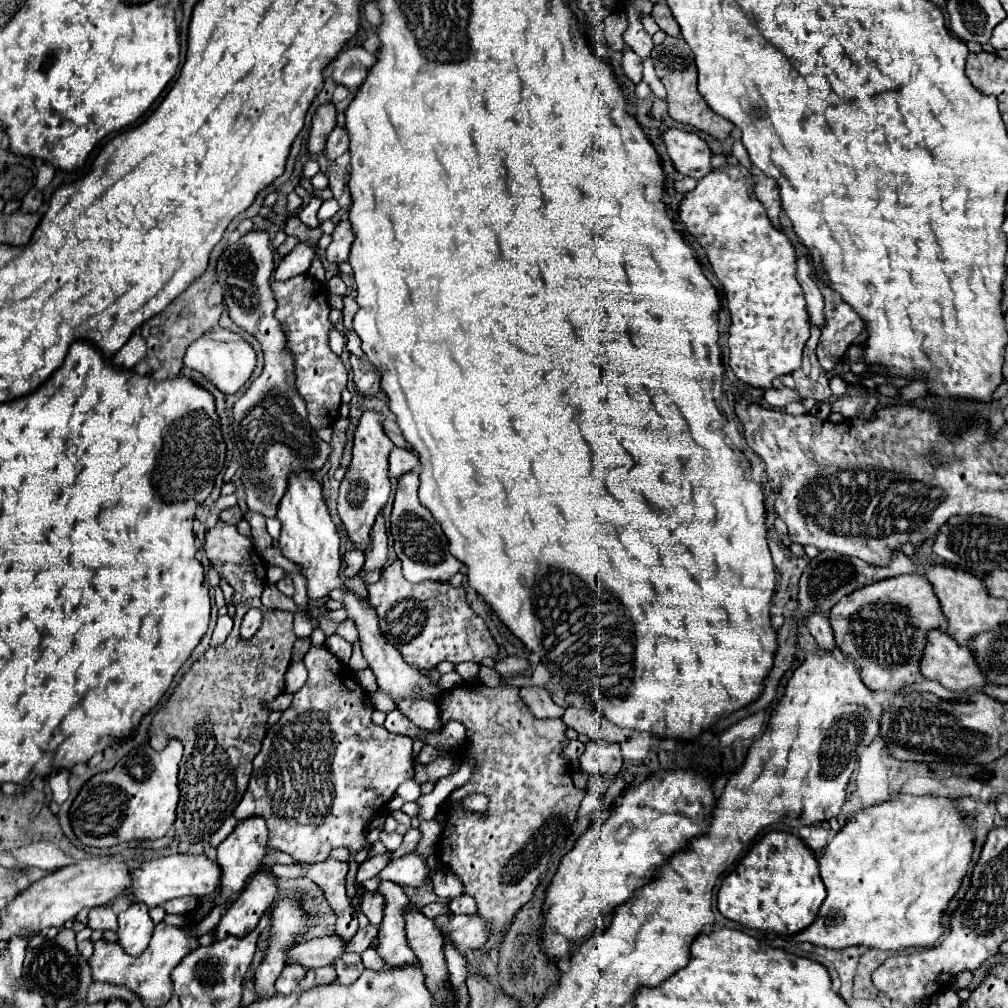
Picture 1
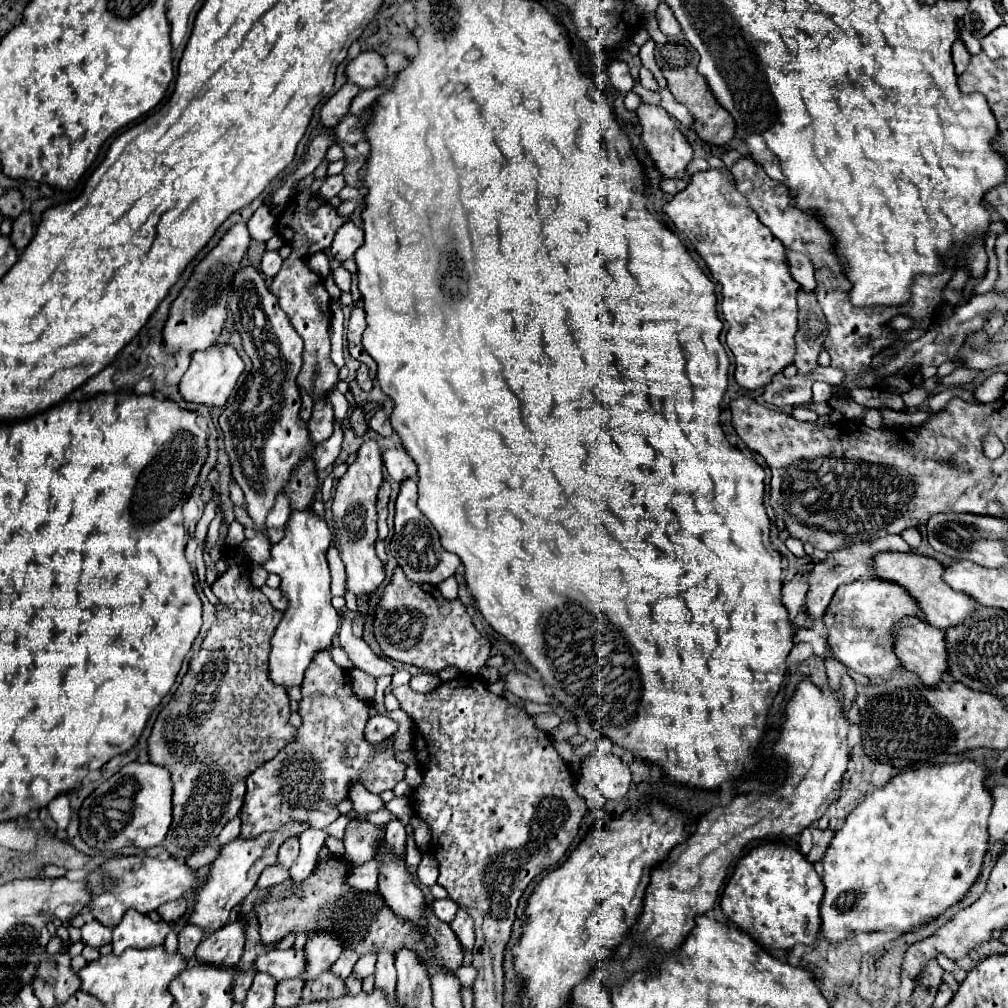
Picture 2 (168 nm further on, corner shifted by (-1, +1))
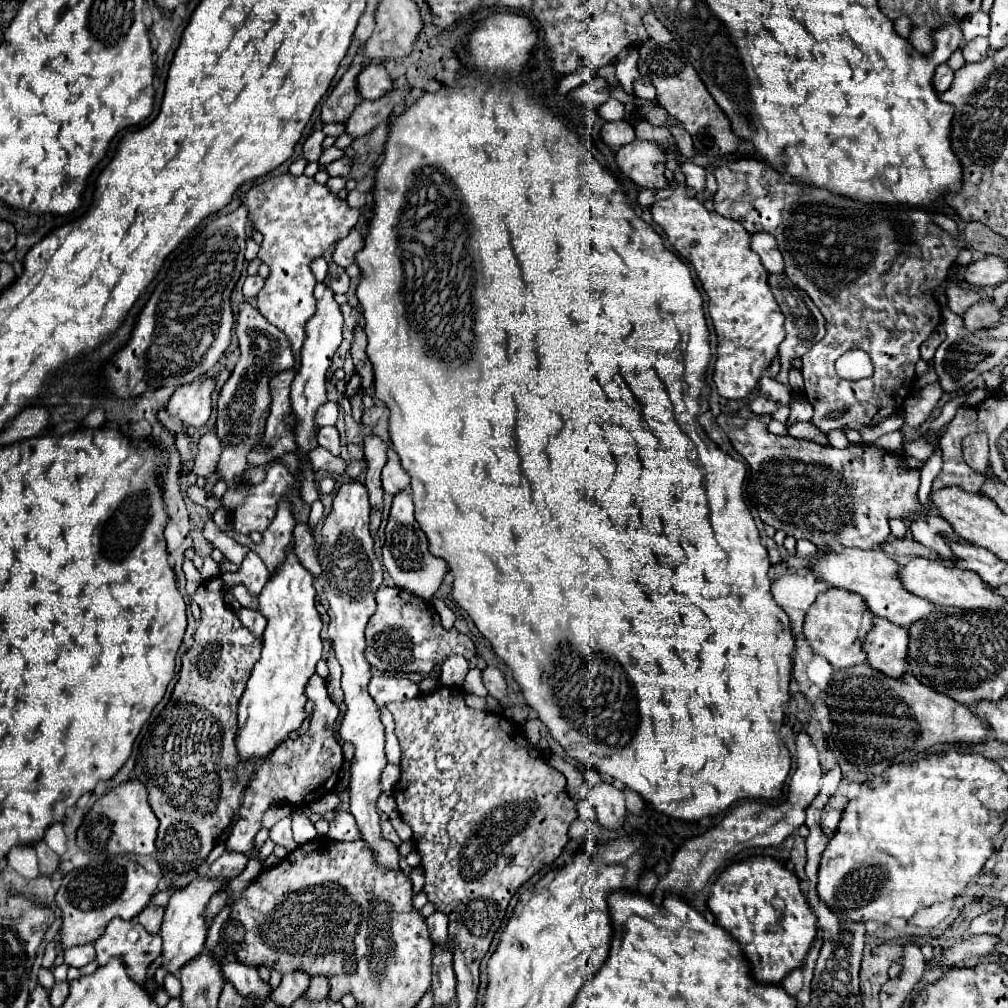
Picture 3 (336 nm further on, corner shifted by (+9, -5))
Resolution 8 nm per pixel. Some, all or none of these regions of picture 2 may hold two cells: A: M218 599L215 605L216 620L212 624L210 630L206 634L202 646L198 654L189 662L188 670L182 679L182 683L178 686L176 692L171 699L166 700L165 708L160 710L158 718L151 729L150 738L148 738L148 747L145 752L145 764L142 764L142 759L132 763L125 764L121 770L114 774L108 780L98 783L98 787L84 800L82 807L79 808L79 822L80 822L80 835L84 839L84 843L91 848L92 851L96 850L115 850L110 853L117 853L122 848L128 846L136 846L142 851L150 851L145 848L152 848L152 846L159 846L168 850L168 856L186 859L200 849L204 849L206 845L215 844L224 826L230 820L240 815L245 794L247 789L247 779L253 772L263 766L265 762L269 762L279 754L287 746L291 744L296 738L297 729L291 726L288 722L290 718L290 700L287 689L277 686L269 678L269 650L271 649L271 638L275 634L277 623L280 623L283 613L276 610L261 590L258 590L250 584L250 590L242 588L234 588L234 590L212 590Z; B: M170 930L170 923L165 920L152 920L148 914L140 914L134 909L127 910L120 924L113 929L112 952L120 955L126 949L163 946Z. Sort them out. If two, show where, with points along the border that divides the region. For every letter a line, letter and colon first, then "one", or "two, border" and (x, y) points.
A: two, border (147, 759), (152, 763), (161, 765), (170, 776), (172, 819), (162, 841), (162, 846)
B: one

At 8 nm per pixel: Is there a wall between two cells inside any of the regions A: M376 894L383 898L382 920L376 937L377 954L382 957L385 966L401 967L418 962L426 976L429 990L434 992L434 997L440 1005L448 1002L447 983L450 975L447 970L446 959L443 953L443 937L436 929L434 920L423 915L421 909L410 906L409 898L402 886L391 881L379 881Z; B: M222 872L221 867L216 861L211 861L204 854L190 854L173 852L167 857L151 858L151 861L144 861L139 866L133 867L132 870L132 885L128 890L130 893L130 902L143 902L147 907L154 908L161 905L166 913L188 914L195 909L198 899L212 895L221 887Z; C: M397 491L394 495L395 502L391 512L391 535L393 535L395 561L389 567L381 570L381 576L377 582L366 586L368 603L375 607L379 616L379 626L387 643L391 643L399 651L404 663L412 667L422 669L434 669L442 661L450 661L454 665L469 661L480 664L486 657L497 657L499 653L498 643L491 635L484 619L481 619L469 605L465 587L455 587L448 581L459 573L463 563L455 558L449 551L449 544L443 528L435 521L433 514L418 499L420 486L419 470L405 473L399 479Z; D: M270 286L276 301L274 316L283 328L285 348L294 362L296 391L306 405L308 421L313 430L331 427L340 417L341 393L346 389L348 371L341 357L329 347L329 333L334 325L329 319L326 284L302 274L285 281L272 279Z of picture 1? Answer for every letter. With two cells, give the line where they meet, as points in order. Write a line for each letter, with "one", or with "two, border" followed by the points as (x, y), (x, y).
A: two, border (410, 906), (405, 915), (405, 938), (415, 955), (416, 961)
B: two, border (198, 898), (194, 895), (179, 896), (171, 898), (162, 906)
C: two, border (398, 558), (401, 563), (402, 574), (411, 582), (419, 582), (426, 579), (447, 582)
D: one

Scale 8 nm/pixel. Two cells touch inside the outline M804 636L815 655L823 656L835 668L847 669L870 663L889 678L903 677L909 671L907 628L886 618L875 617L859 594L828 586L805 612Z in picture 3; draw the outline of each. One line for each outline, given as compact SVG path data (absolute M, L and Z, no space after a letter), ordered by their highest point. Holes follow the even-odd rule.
M828 586L805 612L803 632L815 655L823 656L835 668L853 668L869 663L862 644L868 632L874 628L874 620L875 615L859 594Z
M875 617L874 628L863 640L862 649L871 666L889 678L898 679L909 671L909 640L907 628Z

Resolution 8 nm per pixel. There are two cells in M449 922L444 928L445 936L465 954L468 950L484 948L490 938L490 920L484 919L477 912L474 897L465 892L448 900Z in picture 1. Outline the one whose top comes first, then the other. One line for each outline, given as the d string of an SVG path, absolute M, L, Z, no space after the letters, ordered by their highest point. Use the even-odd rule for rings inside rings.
M465 892L454 899L448 900L449 914L471 915L477 912L477 904L474 897Z
M478 912L471 915L449 914L444 928L445 936L465 954L468 950L484 948L490 938L490 920L484 919Z

